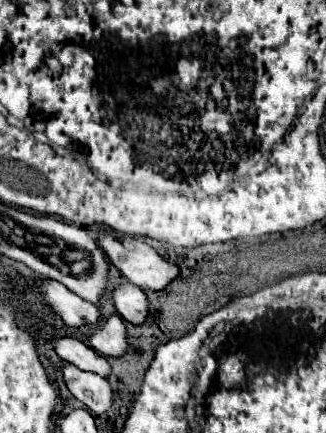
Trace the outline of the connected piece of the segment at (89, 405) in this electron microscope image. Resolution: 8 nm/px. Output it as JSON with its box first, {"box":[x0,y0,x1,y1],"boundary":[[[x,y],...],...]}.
{"box":[63,364,113,416],"boundary":[[[65,364],[63,376],[65,376],[65,384],[67,384],[69,392],[81,404],[85,404],[85,408],[93,416],[101,416],[103,412],[107,412],[111,408],[113,388],[109,386],[109,382],[105,378],[91,374],[91,372],[83,372],[73,364]]]}

